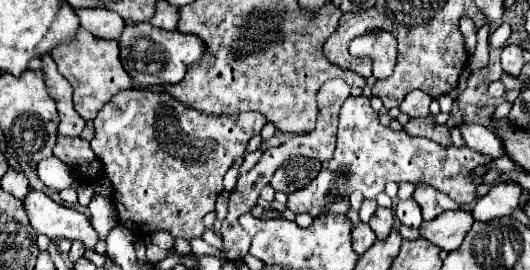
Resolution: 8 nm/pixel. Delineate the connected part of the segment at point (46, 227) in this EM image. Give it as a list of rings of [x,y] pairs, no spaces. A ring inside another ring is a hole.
[[[32,190],[24,208],[36,234],[44,234],[50,240],[80,240],[86,248],[94,248],[94,244],[98,242],[96,230],[82,212],[74,208],[64,208],[42,192]]]

